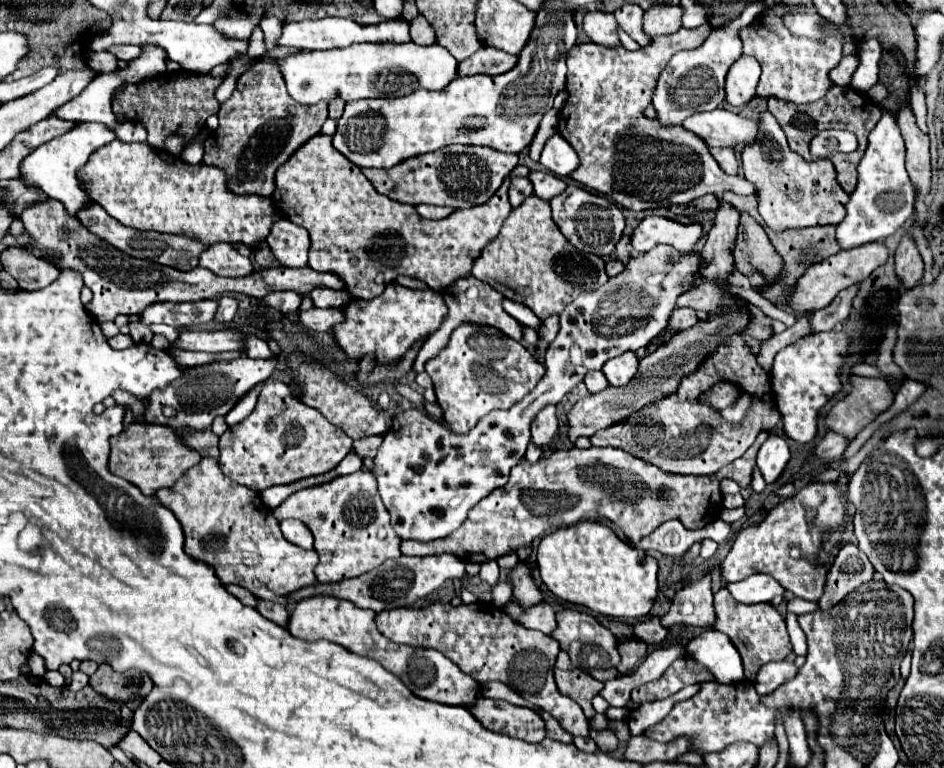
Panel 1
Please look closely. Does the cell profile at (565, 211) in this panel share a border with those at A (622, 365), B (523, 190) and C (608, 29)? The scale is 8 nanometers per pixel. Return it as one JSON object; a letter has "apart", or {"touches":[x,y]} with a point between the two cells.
{"A":"apart","B":"apart","C":"apart"}

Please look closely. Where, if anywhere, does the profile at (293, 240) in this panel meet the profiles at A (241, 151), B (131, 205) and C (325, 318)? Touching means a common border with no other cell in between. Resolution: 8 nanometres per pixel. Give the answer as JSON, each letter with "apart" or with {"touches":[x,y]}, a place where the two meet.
{"A":"apart","B":{"touches":[272,226]},"C":"apart"}

